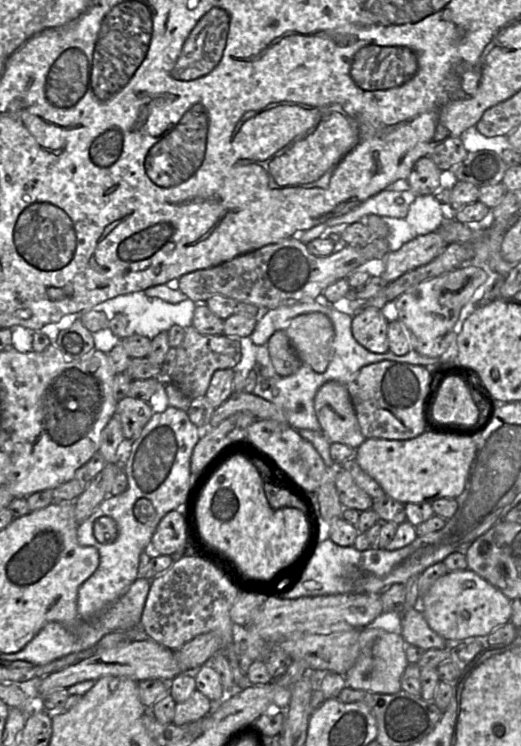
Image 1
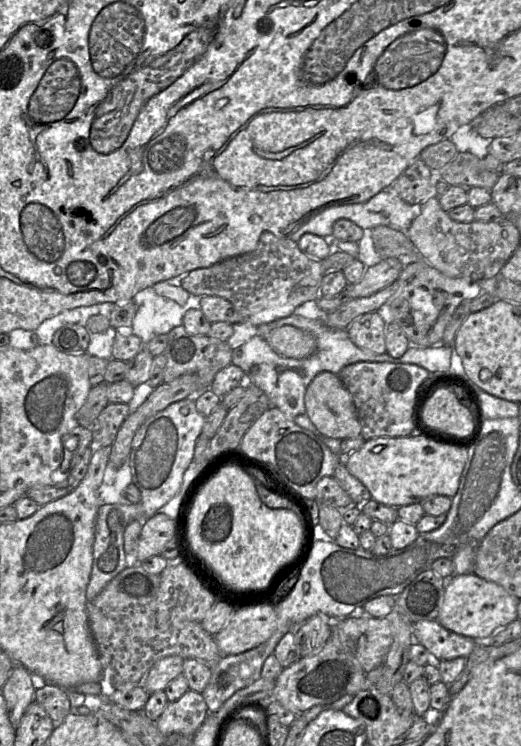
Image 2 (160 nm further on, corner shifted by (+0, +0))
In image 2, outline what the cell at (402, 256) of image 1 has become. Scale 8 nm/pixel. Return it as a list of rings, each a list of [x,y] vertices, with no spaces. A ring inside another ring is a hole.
[[[397,258],[381,260],[378,264],[366,267],[362,279],[349,284],[343,292],[349,298],[361,298],[375,294],[391,285],[400,275],[404,264]]]

